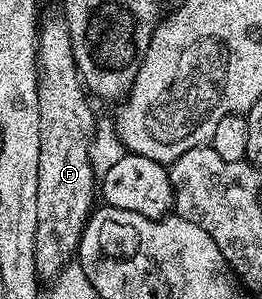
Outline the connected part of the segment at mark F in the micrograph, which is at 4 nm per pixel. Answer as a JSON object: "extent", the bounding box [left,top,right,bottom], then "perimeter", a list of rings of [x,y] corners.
{"extent":[36,16,96,283],"perimeter":[[[43,16],[38,30],[40,167],[36,187],[36,271],[46,283],[53,282],[72,255],[77,254],[82,232],[96,205],[96,174],[90,158],[96,112],[78,75],[66,18],[57,16]]]}

